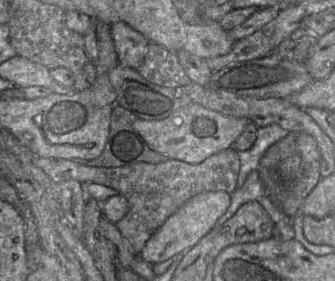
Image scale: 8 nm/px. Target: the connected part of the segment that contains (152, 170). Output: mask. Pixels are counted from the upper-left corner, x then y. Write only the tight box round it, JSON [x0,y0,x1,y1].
[22,148,239,247]

